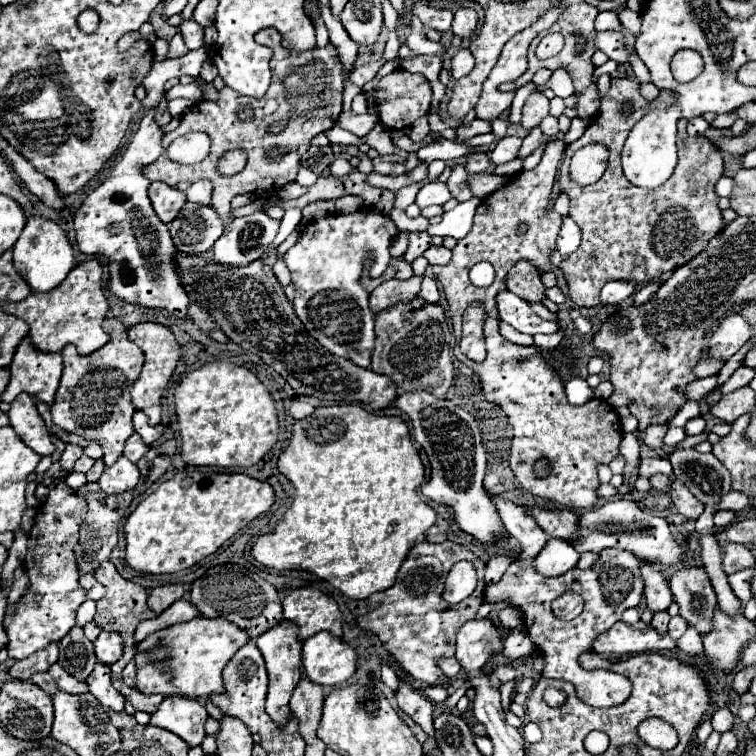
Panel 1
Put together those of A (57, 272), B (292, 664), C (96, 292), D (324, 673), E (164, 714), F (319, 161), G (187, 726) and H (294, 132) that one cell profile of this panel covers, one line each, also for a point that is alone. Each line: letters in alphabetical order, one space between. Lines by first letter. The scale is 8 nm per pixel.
A
B
C
D
E G
F
H

